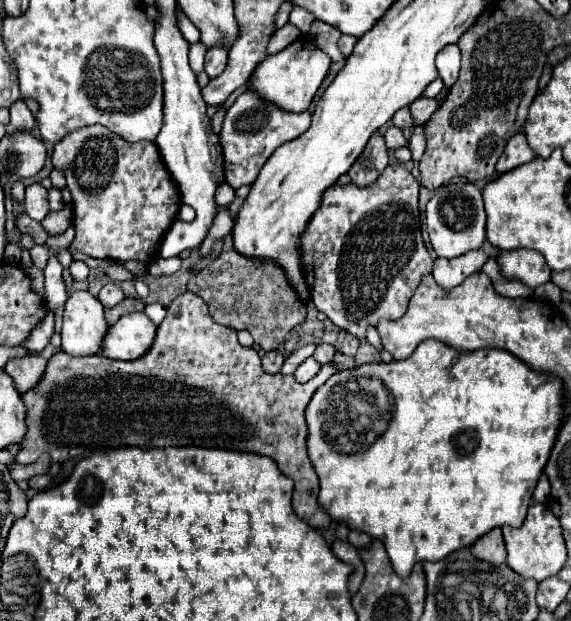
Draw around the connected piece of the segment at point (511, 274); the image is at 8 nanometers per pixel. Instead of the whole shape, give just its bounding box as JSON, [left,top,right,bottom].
[497,248,551,288]

